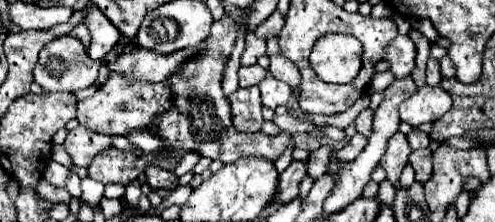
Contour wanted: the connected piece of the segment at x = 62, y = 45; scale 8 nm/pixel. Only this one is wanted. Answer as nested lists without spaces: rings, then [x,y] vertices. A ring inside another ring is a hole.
[[[65,35],[65,37],[59,37],[57,41],[51,41],[49,45],[45,45],[45,49],[41,49],[39,53],[39,61],[35,65],[35,83],[39,83],[45,91],[77,91],[77,89],[85,89],[85,87],[91,87],[95,85],[97,81],[97,73],[99,73],[99,67],[103,63],[109,63],[117,57],[117,51],[127,45],[127,41],[131,39],[121,39],[119,45],[105,57],[105,61],[93,61],[85,47],[81,45],[79,39],[71,37],[71,35]]]

